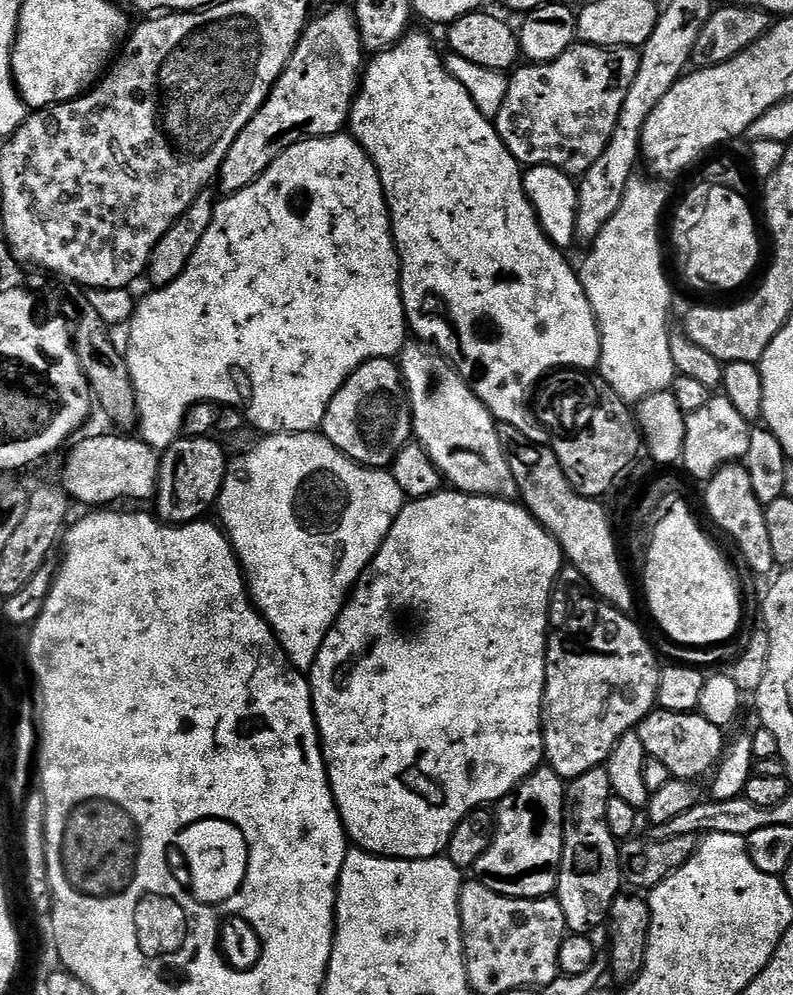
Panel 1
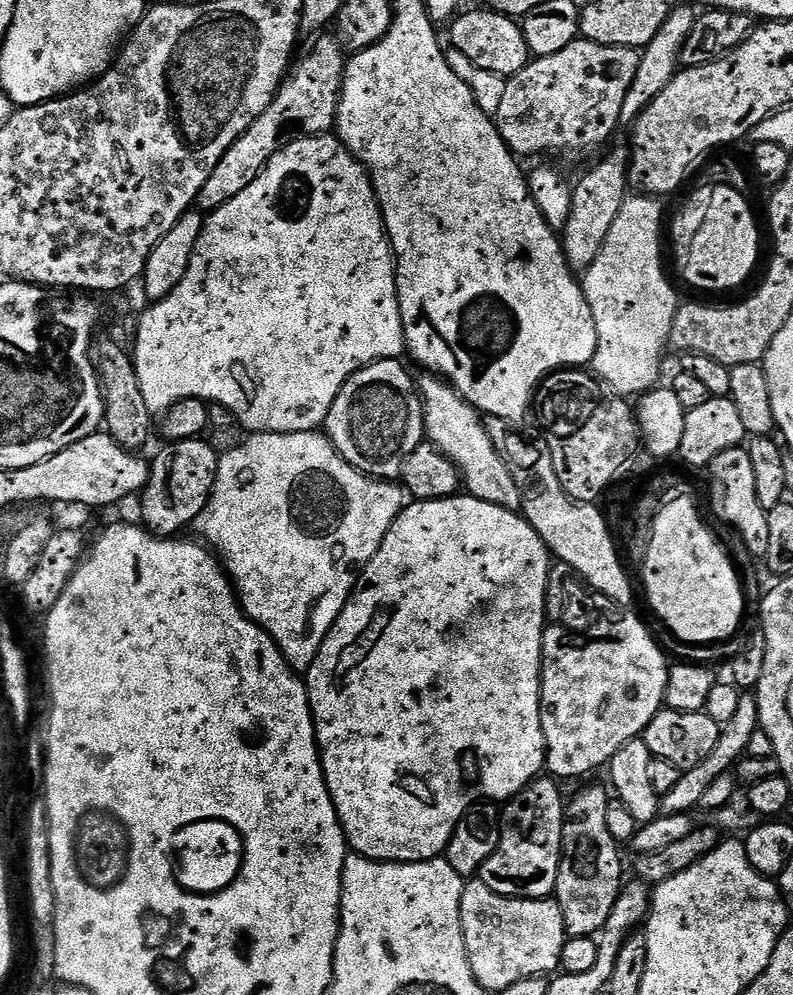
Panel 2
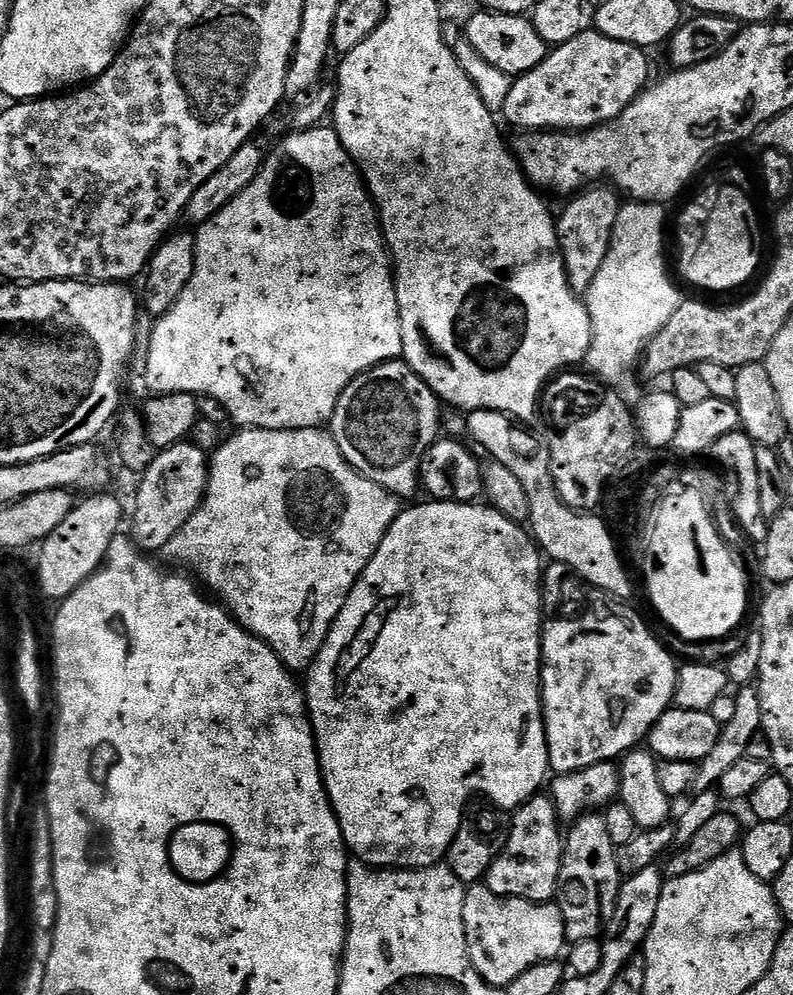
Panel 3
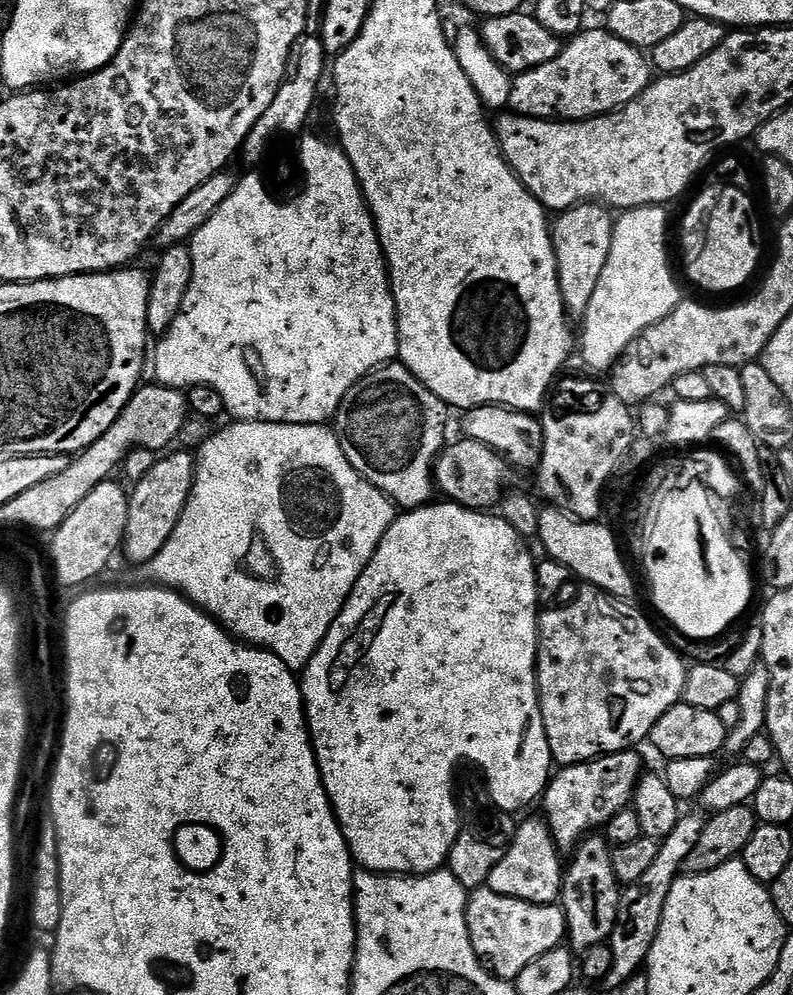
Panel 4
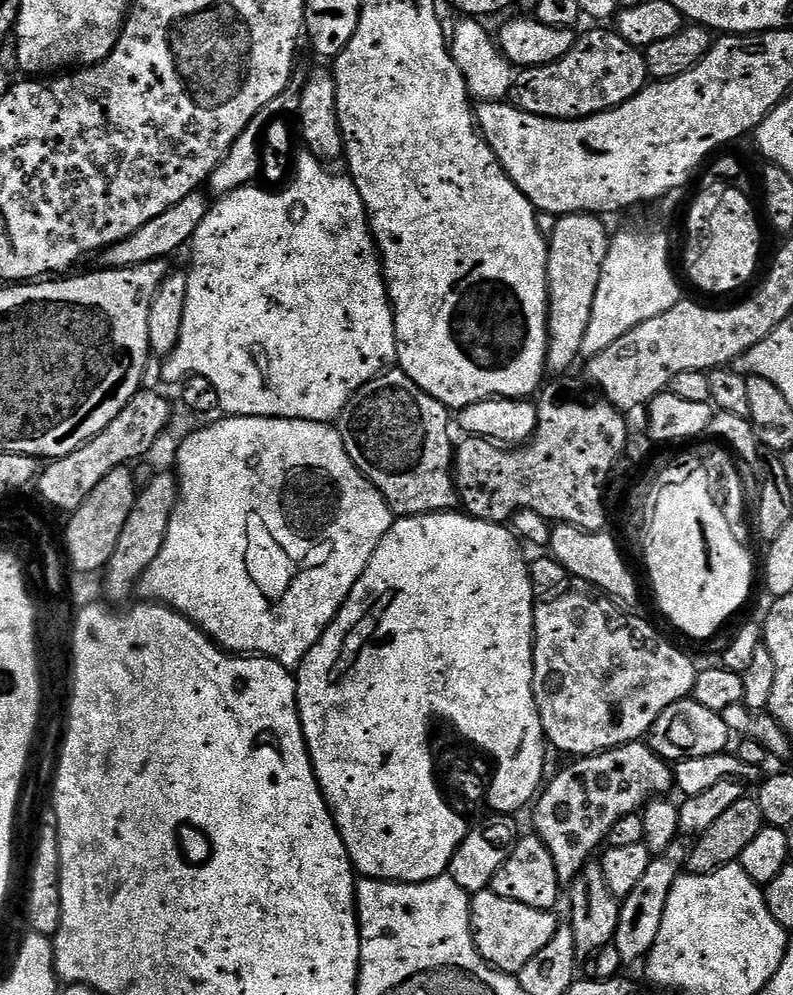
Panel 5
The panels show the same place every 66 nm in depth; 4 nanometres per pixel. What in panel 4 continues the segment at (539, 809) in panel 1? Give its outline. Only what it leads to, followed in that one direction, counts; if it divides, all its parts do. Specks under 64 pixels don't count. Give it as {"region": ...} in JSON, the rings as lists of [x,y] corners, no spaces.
{"region":[[[521,819],[516,826],[516,833],[510,842],[510,850],[506,850],[506,858],[494,866],[494,874],[490,874],[486,887],[494,890],[494,894],[502,894],[506,898],[518,898],[531,904],[554,904],[559,901],[560,887],[564,885],[564,868],[562,853],[556,847],[552,831],[548,829],[548,821]]]}

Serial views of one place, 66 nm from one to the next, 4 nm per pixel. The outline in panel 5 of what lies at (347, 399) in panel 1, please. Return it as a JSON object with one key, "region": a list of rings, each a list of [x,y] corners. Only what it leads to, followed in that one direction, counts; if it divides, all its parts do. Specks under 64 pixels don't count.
{"region":[[[385,370],[381,372],[369,384],[358,389],[350,398],[347,406],[340,411],[338,427],[340,429],[340,437],[342,438],[342,446],[346,446],[346,454],[350,454],[354,466],[358,466],[360,473],[381,492],[385,502],[391,506],[393,513],[397,517],[424,516],[427,512],[447,512],[457,507],[458,493],[456,491],[456,477],[454,475],[454,440],[452,444],[452,432],[448,429],[448,416],[450,416],[449,409],[445,408],[442,402],[438,402],[430,394],[426,394],[426,390],[419,388],[406,373],[399,370]]]}

